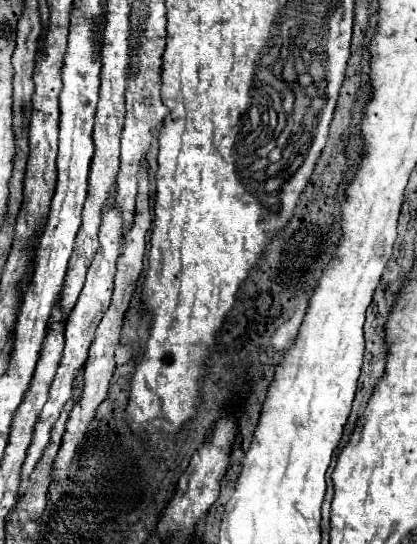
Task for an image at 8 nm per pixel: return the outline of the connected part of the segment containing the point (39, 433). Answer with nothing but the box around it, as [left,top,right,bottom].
[22,189,122,481]

